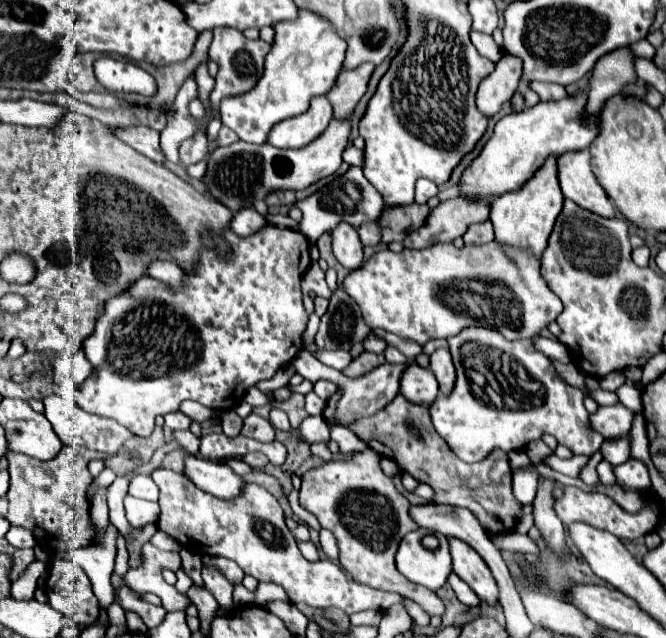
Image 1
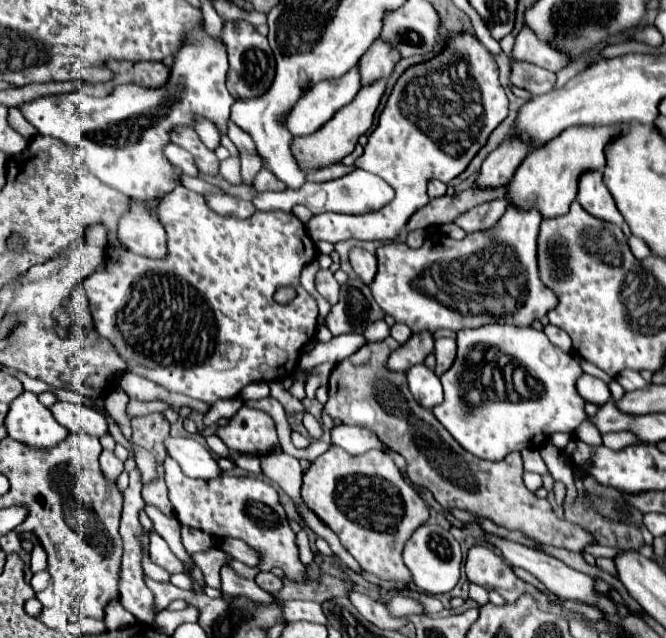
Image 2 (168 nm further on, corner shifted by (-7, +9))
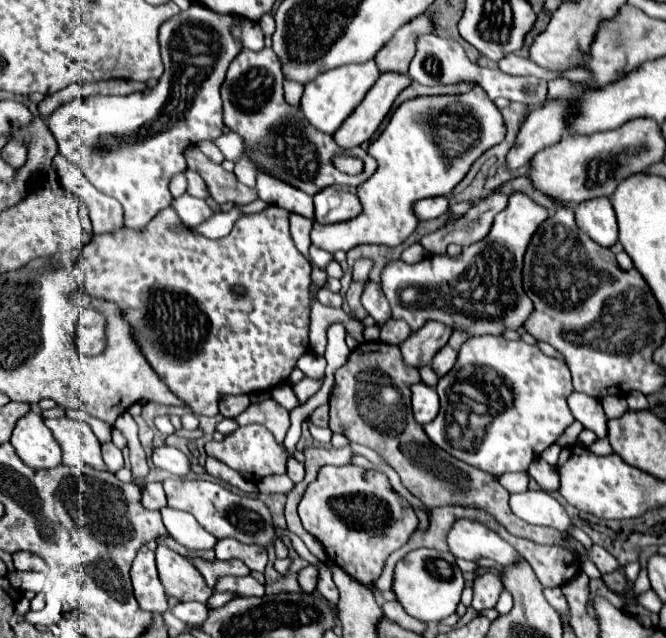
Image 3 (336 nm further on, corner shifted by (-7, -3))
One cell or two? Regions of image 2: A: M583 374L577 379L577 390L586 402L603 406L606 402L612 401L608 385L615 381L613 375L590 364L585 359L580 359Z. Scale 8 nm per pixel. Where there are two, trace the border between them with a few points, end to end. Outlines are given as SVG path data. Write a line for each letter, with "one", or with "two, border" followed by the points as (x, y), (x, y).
A: two, border (583, 373), (595, 375), (608, 384)

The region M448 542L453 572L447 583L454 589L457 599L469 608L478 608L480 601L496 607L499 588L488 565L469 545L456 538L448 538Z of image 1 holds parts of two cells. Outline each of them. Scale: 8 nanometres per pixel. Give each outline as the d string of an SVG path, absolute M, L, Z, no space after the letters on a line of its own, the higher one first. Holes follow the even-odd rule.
M448 538L448 542L453 572L478 595L480 601L496 607L499 603L499 588L488 565L469 545L456 538Z
M452 572L450 576L448 576L448 582L452 589L454 589L454 593L456 594L457 599L459 599L460 603L463 603L466 607L469 608L478 608L480 606L480 599L456 573Z

